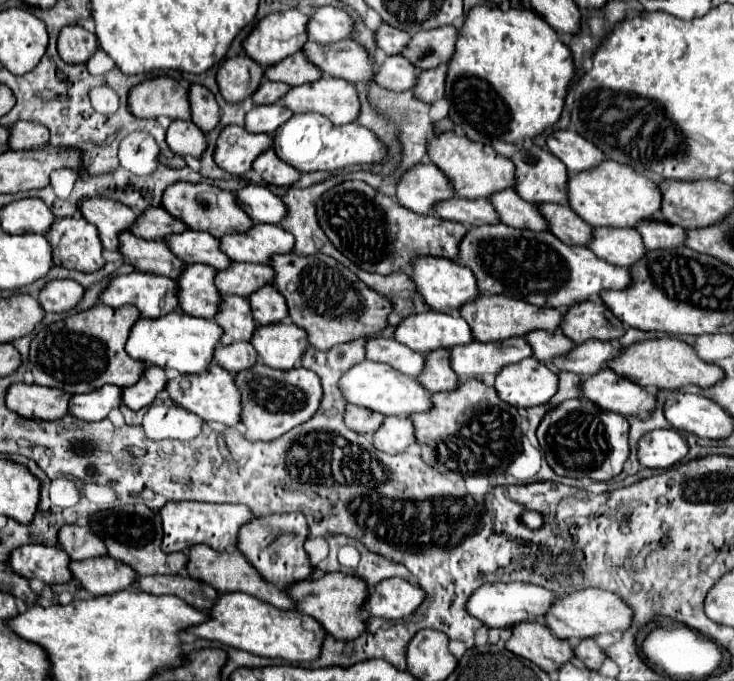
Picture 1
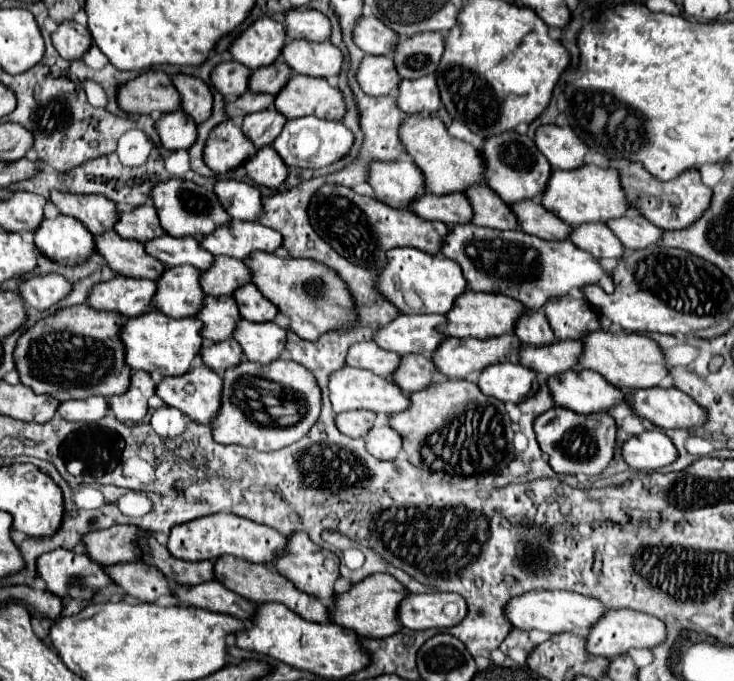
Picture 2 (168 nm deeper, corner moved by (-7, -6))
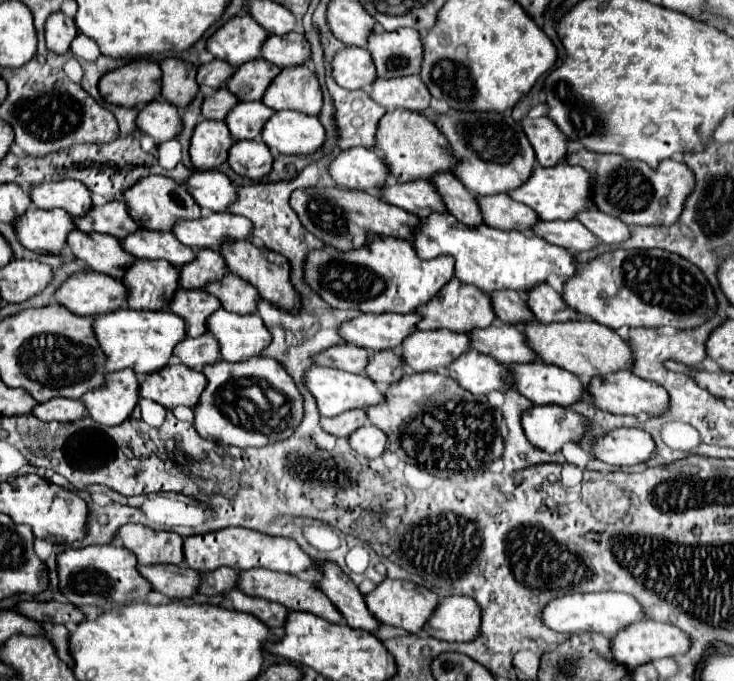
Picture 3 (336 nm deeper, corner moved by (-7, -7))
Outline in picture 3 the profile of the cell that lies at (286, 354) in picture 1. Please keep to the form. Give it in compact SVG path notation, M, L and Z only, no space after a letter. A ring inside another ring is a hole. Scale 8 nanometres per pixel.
M223 308L209 318L209 332L217 336L221 344L221 356L229 362L243 362L261 352L271 344L271 332L265 328L259 314L233 314Z

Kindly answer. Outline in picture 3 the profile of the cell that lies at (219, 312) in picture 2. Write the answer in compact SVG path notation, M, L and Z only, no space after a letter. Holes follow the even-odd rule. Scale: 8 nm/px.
M185 290L177 292L171 310L187 322L187 336L197 338L207 332L207 318L221 308L221 302L205 290Z

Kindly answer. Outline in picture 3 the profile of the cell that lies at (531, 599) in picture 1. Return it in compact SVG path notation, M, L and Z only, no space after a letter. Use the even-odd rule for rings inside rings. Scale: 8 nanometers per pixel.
M597 592L597 594L565 594L561 598L555 598L547 602L541 610L541 620L545 626L549 626L555 632L567 632L567 634L581 634L581 632L597 632L603 636L613 636L625 624L633 624L637 620L643 620L645 614L637 600L629 594L621 592Z

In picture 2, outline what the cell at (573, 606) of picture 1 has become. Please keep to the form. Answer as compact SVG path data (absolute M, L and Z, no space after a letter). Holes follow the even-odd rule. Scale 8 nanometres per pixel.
M617 609L617 611L607 611L599 619L599 623L593 625L587 637L587 649L593 655L613 659L617 655L625 655L629 649L653 649L661 645L665 639L667 639L667 627L661 619L633 609Z

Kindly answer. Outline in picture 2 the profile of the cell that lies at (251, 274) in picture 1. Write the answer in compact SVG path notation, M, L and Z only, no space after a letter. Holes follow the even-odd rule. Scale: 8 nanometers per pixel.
M215 257L213 267L201 273L201 289L205 295L231 295L239 285L249 281L249 269L243 261L229 257Z

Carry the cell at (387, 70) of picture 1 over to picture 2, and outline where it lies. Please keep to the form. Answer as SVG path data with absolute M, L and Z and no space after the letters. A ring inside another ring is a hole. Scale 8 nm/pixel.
M365 55L357 69L357 83L367 95L391 95L399 85L393 59L387 55Z

